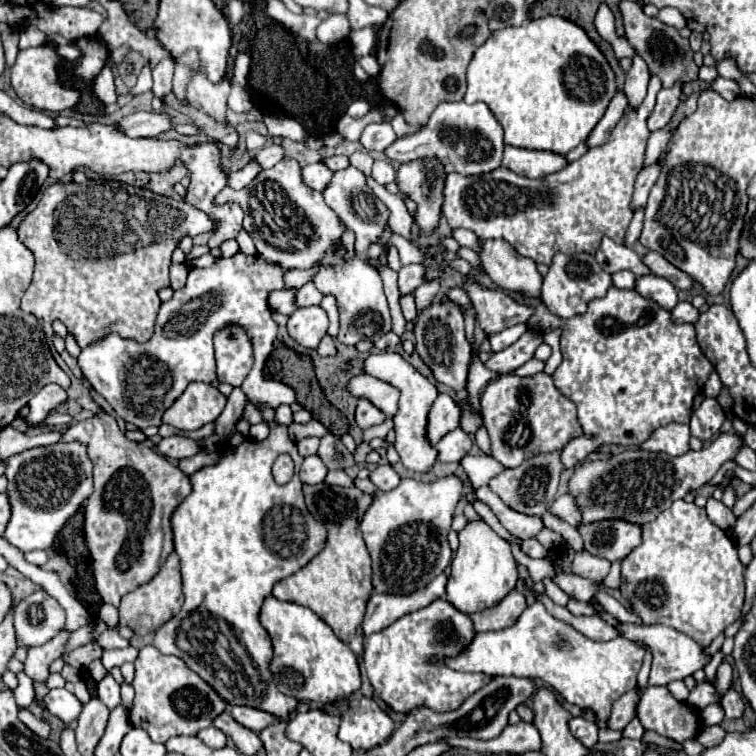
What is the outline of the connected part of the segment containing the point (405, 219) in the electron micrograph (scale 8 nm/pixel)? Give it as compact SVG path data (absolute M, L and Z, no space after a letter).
M367 178L367 184L371 186L373 194L377 198L381 198L383 204L389 208L389 224L391 224L393 232L411 240L411 224L413 224L413 218L409 216L405 204L395 194L387 192L381 184L377 184L373 178Z

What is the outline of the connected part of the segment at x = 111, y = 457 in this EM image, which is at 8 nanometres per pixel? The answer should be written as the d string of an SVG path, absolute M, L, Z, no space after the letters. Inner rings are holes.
M103 410L93 418L69 426L59 442L81 442L87 446L87 456L93 462L93 494L85 506L85 540L93 558L95 586L103 602L119 606L121 596L135 590L137 586L149 582L173 550L171 536L171 514L175 506L191 492L189 476L183 474L175 464L167 462L161 454L151 448L139 446L125 438L117 422Z

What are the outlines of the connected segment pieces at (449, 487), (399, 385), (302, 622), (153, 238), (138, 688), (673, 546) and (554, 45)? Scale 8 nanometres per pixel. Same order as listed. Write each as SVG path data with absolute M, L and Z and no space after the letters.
M445 476L429 484L407 478L401 480L397 488L379 494L373 500L359 526L373 560L375 592L407 596L443 574L453 556L447 544L447 534L451 530L451 518L461 498L461 490L463 482L455 476Z
M379 352L379 354L371 354L365 360L365 372L389 382L391 386L395 386L397 390L401 390L401 398L399 398L399 412L393 416L393 424L395 424L395 436L397 442L394 447L401 462L405 468L409 468L411 472L421 472L427 474L433 470L433 464L437 462L437 450L435 446L429 442L429 438L425 436L425 428L427 428L427 416L429 416L429 408L437 398L437 388L433 382L429 382L425 376L421 376L409 362L405 362L399 354L393 352Z
M267 596L259 612L259 622L269 632L273 644L273 658L269 662L273 682L285 696L329 704L333 700L349 698L351 692L361 686L357 656L311 608Z
M85 180L83 184L77 182L55 182L51 184L45 192L43 198L39 200L37 208L33 212L29 212L21 224L19 224L19 240L35 254L35 274L33 274L33 282L27 288L25 296L21 298L21 310L23 312L31 312L35 314L39 320L47 320L47 322L55 322L61 320L69 334L75 336L77 344L81 348L87 348L89 344L95 344L97 340L101 340L101 336L107 336L109 332L117 332L121 338L129 338L135 342L145 342L151 340L153 336L153 328L155 328L155 320L157 320L157 312L161 308L161 300L159 300L159 290L169 286L169 266L171 266L171 254L177 248L179 240L183 236L197 236L203 232L211 232L215 228L215 222L201 210L193 208L191 204L187 204L185 200L177 202L173 198L167 196L159 196L151 190L145 188L137 188L137 186L129 186L129 184L121 184L121 182L111 182L111 180Z
M155 646L139 650L133 688L135 702L129 718L133 726L143 728L153 742L167 742L171 736L195 736L199 730L213 726L213 720L231 708L227 700L221 700L221 696L185 664L185 660L165 656Z
M675 500L675 502L671 504L671 508L663 510L653 522L645 524L641 530L643 530L643 532L641 532L641 544L639 544L625 560L621 560L621 588L619 588L619 590L621 590L623 598L631 604L631 610L641 616L643 624L663 624L663 626L669 626L669 628L675 628L675 630L687 634L689 638L693 638L693 640L695 640L697 644L701 644L701 646L709 646L713 638L717 638L727 626L731 626L735 620L739 620L741 608L743 608L743 598L745 598L743 564L741 564L739 556L737 556L737 544L735 544L733 536L731 536L727 530L715 526L715 524L707 518L705 508L699 508L699 506L695 506L695 504L687 504L685 500Z
M545 16L539 20L527 20L519 28L497 30L477 48L467 68L465 102L485 102L489 106L505 130L505 144L567 154L591 134L595 124L603 118L615 92L615 74L601 50L593 44L593 40L589 40L587 32L567 18Z

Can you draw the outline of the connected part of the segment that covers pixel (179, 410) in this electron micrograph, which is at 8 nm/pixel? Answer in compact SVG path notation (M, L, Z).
M193 382L165 410L163 422L181 430L197 430L207 422L217 420L225 408L225 396L205 382Z

